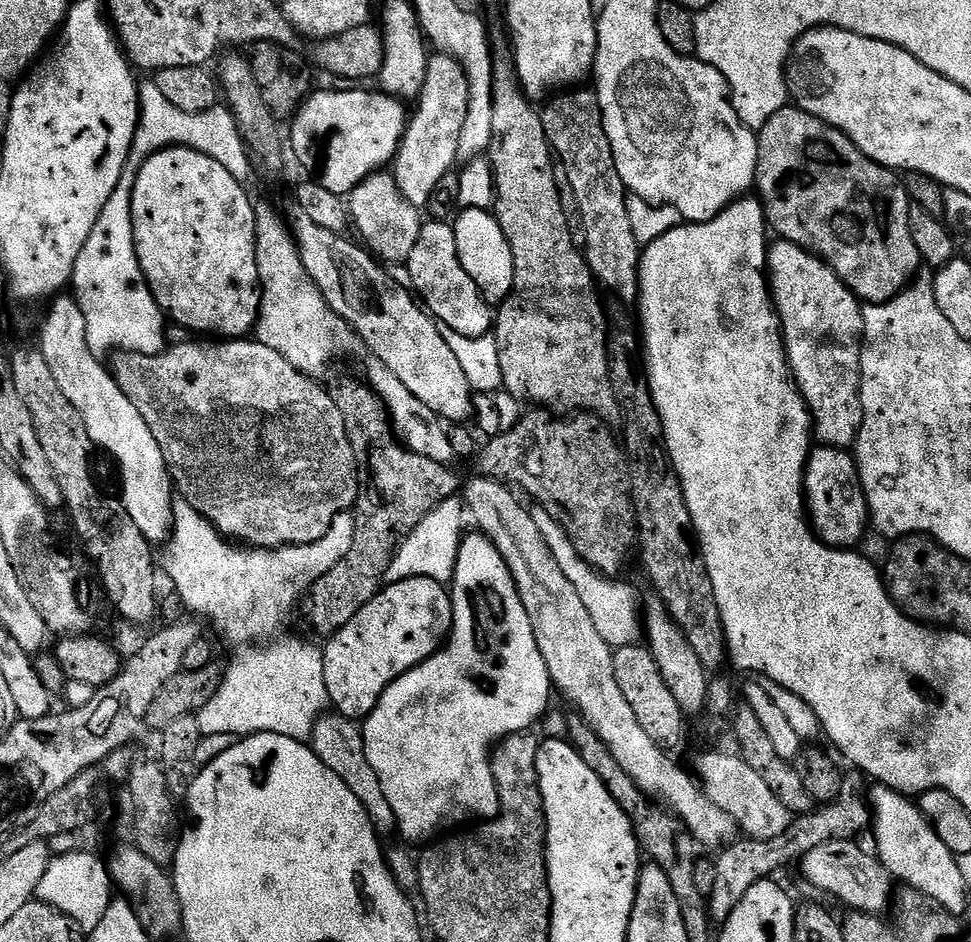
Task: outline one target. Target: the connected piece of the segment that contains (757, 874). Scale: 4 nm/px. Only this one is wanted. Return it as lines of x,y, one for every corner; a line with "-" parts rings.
849,771
844,776
842,790
838,798
827,806
817,807
815,810
805,812
782,835
773,840
737,839
727,845
715,857
715,885
714,890
707,896
708,915
717,925
724,925
734,914
734,906
746,898
746,890
765,878
775,877
779,868
787,866
791,860
799,861
814,846
826,846
826,842
835,840
856,840
859,832
869,831
873,823
870,807
870,784
859,771

